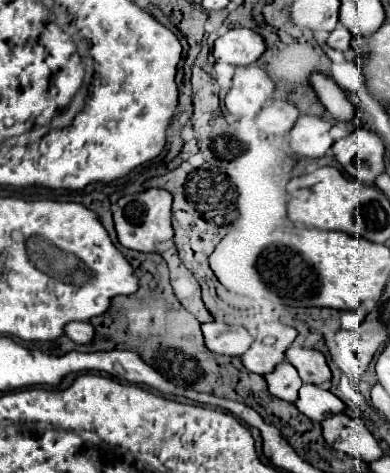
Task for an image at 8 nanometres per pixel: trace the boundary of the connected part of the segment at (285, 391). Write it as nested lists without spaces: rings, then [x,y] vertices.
[[[289,362],[277,364],[277,368],[273,372],[269,372],[269,376],[265,376],[265,380],[267,380],[269,392],[287,402],[297,400],[297,392],[303,384],[297,374],[297,368],[293,368],[293,364],[289,364]]]

